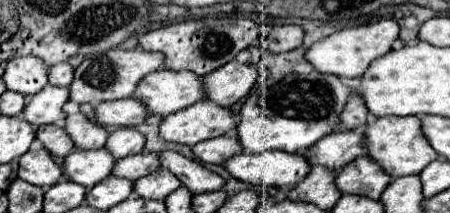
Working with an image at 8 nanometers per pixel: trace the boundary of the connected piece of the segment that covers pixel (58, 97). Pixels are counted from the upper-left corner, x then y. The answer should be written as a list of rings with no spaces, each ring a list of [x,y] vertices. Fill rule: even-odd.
[[[46,85],[38,95],[32,95],[32,99],[26,103],[22,117],[32,123],[34,127],[54,123],[56,119],[62,119],[62,105],[68,101],[68,89],[66,87],[54,87]]]

